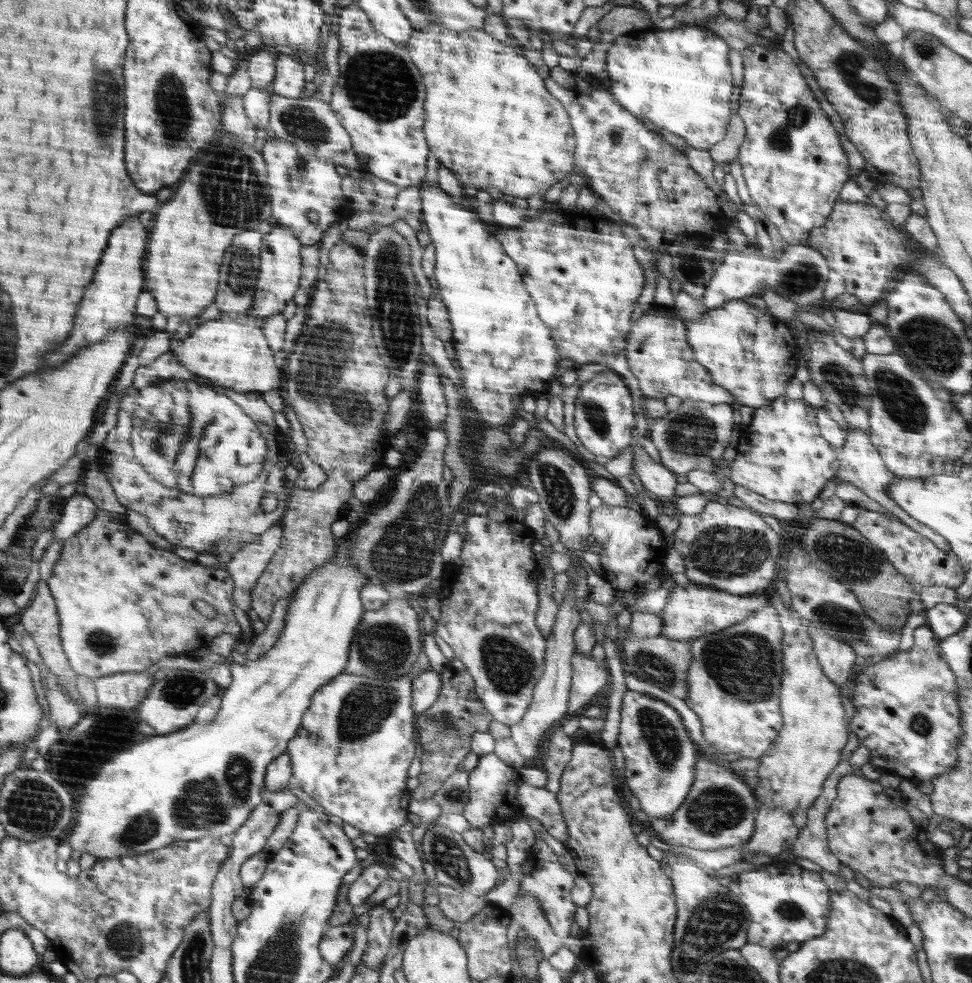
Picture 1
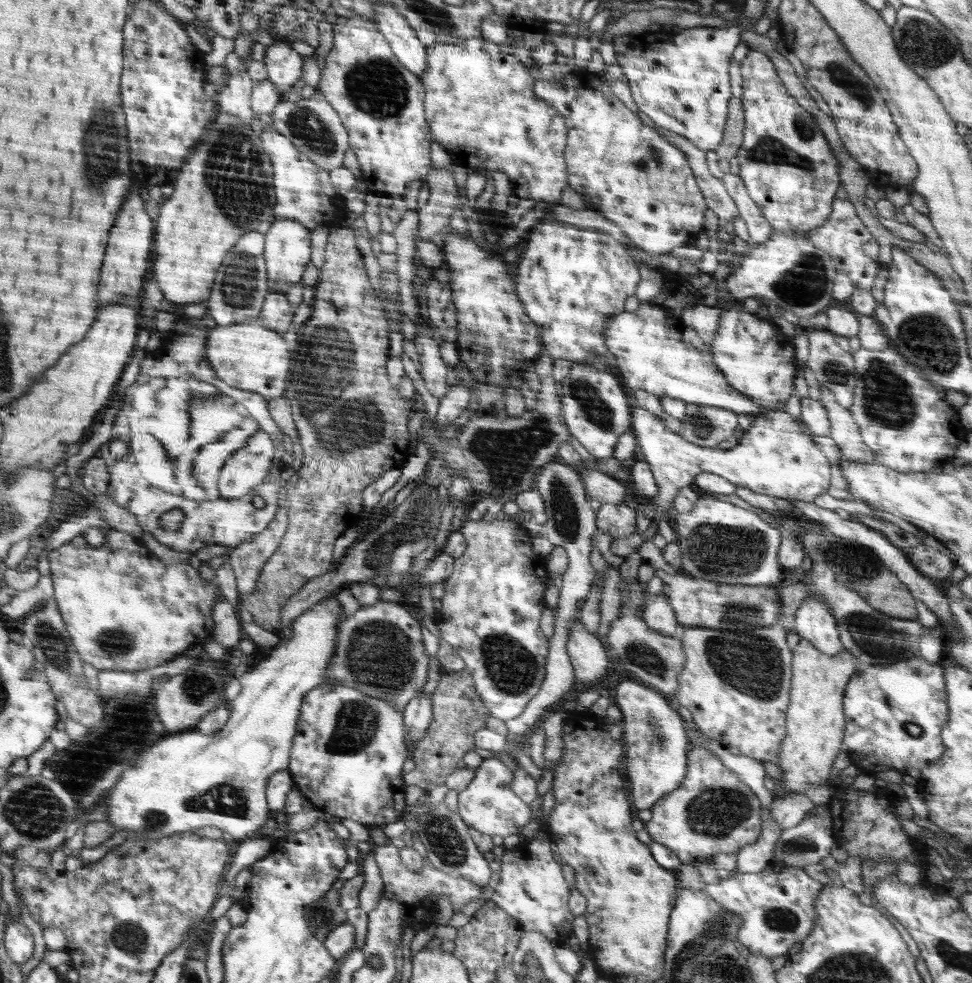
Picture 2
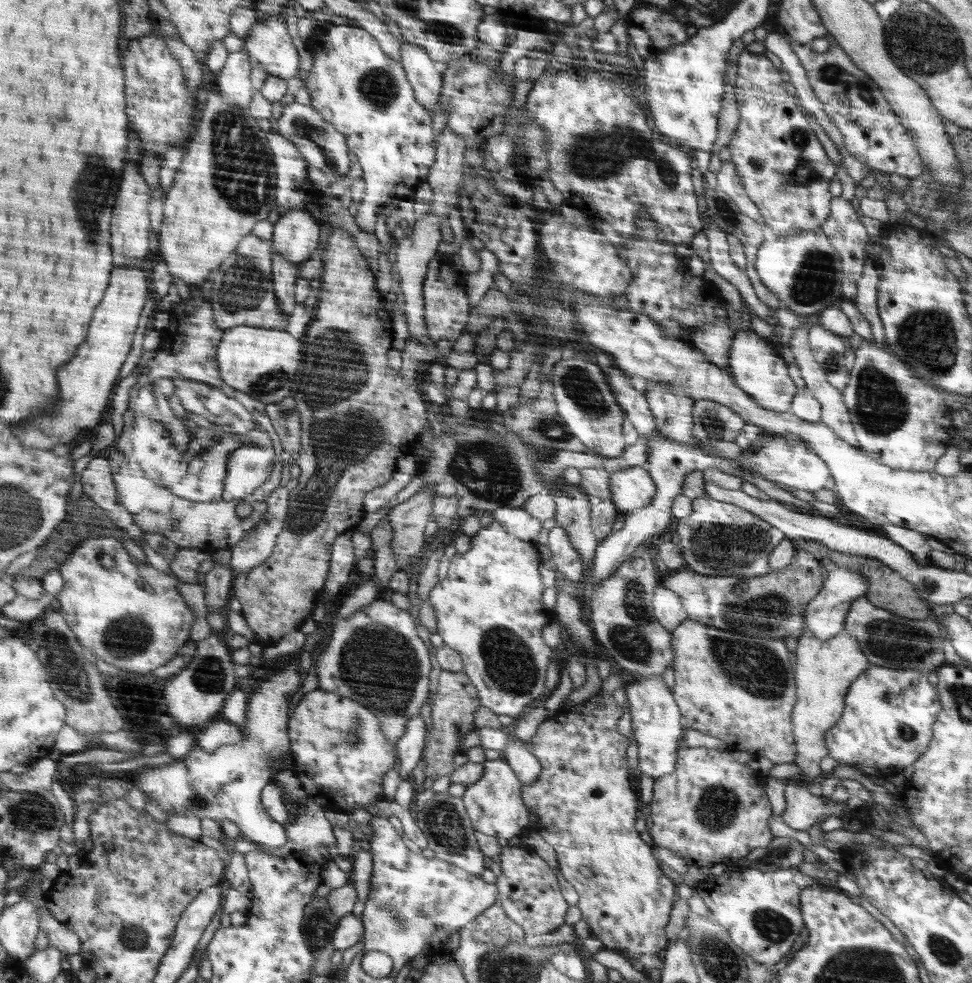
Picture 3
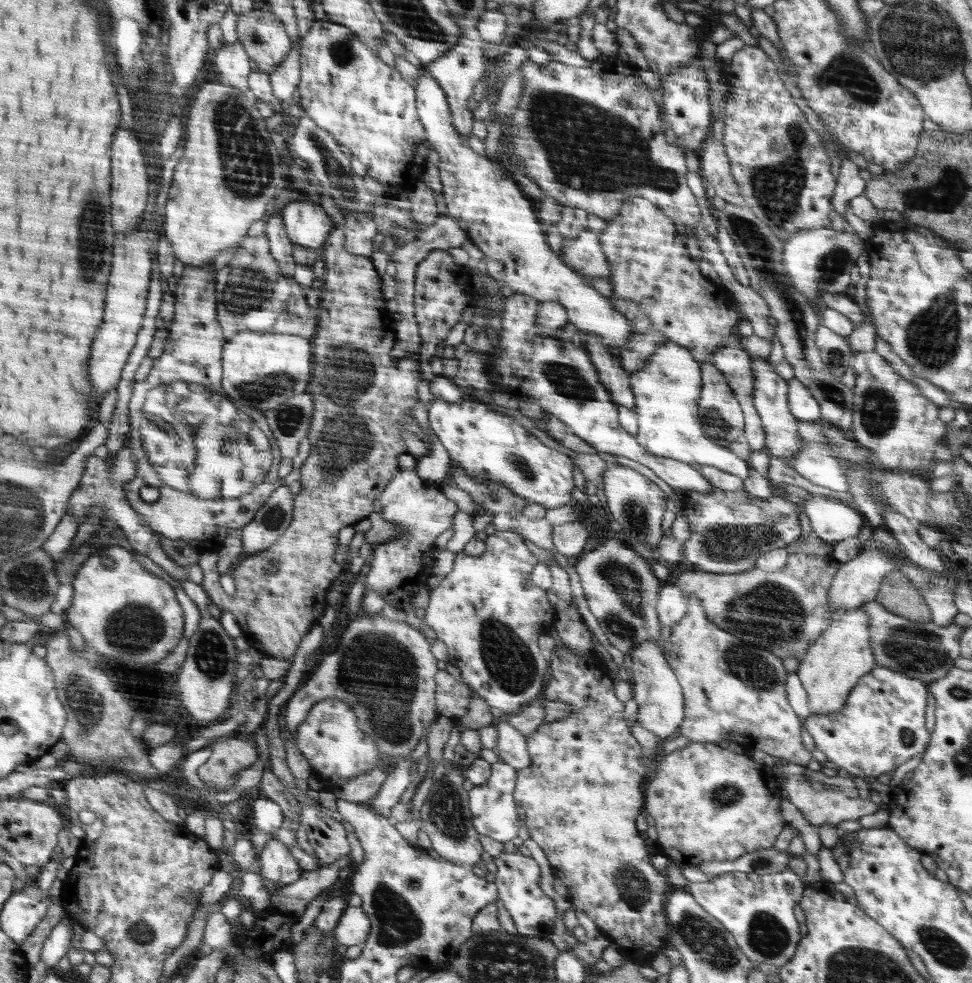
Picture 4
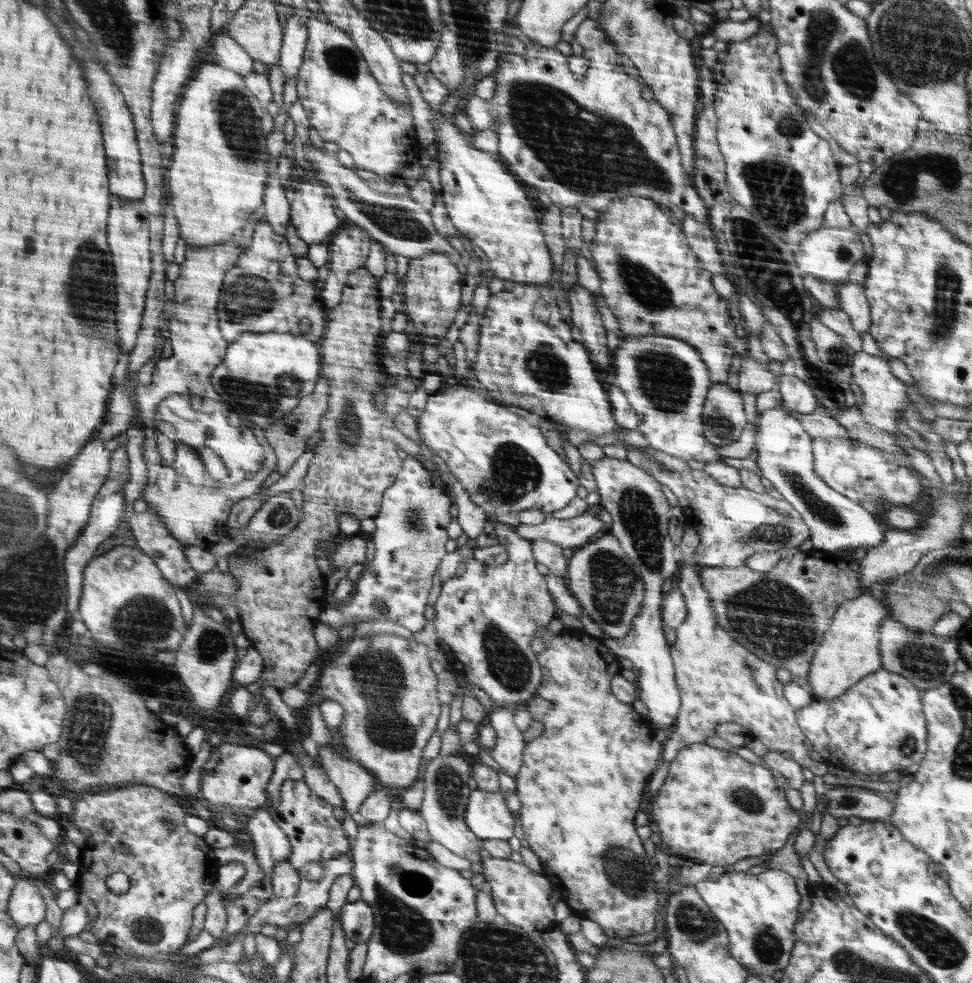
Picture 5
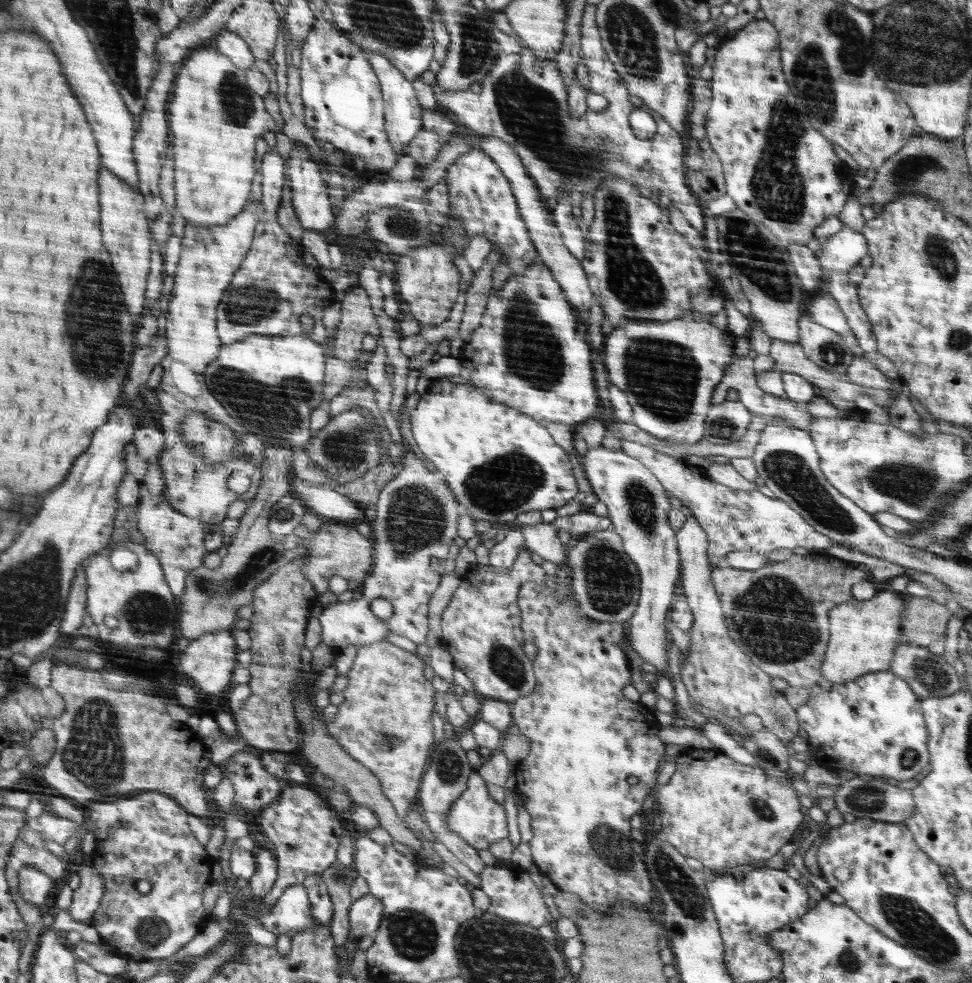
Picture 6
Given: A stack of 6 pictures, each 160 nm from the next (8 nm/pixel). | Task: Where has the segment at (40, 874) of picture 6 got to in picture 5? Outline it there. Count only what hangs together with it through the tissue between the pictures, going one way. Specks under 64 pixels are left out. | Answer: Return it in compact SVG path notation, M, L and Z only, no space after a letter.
M20 880L9 903L9 915L19 930L45 920L46 904L30 880Z

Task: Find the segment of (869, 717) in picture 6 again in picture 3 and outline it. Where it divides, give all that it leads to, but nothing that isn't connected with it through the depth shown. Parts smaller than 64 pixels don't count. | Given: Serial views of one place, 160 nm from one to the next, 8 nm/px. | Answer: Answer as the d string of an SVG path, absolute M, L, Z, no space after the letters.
M869 665L850 685L842 716L825 732L824 744L828 756L844 765L876 775L899 772L903 767L913 765L928 748L933 737L931 728L941 708L938 691L930 684L924 671Z

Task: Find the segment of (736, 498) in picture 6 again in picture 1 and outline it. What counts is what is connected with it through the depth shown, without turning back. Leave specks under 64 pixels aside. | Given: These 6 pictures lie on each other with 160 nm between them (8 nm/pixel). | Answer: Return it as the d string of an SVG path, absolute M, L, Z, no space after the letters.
M710 501L700 514L678 514L678 529L673 533L673 547L680 552L685 574L690 582L728 591L735 595L750 595L773 588L776 580L776 558L780 554L780 536L768 525L760 514L752 509L740 508Z

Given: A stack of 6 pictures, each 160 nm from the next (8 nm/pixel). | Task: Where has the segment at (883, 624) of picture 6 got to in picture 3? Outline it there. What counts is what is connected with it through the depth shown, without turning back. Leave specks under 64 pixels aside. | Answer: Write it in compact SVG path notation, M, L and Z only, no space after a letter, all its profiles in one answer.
M842 629L835 637L828 640L820 640L809 634L799 637L795 654L797 701L792 711L791 721L797 751L795 762L792 763L800 767L800 778L816 781L823 776L820 761L824 756L828 756L828 749L824 744L825 732L831 729L842 716L850 685L870 664L860 650L856 637L846 629Z

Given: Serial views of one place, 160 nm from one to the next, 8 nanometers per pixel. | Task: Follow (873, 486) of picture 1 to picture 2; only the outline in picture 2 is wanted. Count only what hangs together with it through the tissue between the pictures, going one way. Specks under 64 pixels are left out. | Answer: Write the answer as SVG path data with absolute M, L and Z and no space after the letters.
M828 387L820 388L820 403L826 408L830 421L829 437L836 442L842 460L871 463L875 460L875 452L868 448L862 440L860 429L854 423L852 414L844 406L834 402Z

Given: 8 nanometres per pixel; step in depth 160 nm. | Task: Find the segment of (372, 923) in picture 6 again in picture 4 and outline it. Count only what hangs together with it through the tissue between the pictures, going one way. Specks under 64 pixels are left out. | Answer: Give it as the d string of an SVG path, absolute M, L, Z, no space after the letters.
M360 907L346 908L333 936L337 944L362 945L371 932L371 919Z

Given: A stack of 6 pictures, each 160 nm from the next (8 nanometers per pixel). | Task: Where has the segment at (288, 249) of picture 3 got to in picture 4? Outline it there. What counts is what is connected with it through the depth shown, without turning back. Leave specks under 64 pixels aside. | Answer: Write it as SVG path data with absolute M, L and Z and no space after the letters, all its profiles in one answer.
M308 195L302 200L288 203L281 210L288 238L294 245L306 248L322 247L331 234L332 222L320 202L311 201Z

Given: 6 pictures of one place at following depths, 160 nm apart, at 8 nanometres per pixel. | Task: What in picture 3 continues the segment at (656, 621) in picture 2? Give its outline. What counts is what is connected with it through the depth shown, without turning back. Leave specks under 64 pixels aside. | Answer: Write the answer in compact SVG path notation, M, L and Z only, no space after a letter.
M660 586L655 592L655 618L666 630L672 632L684 620L687 612L684 610L681 598L676 591Z

